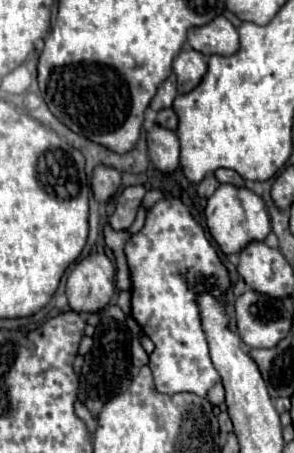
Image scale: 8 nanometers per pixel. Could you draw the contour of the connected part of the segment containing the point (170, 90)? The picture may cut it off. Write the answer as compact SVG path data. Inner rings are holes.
M170 75L170 77L158 87L158 93L156 93L156 97L152 99L150 107L152 107L154 111L168 109L168 107L172 107L174 97L176 97L176 75Z

